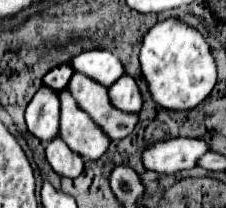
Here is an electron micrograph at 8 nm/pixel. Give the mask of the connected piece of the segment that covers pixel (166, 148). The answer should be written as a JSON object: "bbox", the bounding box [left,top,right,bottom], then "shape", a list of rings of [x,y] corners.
{"bbox":[143,139,209,175],"shape":[[[169,139],[149,147],[143,153],[145,169],[157,173],[175,175],[183,169],[197,165],[197,159],[209,151],[209,145],[203,139]]]}

